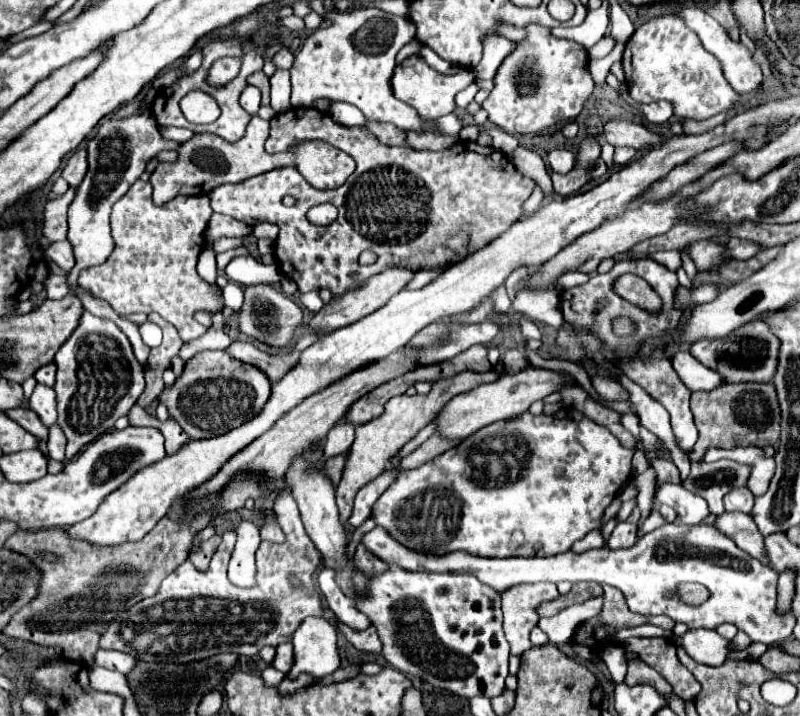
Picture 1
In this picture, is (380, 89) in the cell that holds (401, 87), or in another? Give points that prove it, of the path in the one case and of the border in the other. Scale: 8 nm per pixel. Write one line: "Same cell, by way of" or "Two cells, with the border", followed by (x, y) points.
Two cells, with the border (397, 64), (391, 78), (392, 93), (396, 96), (396, 99), (413, 107), (416, 113), (427, 121)

